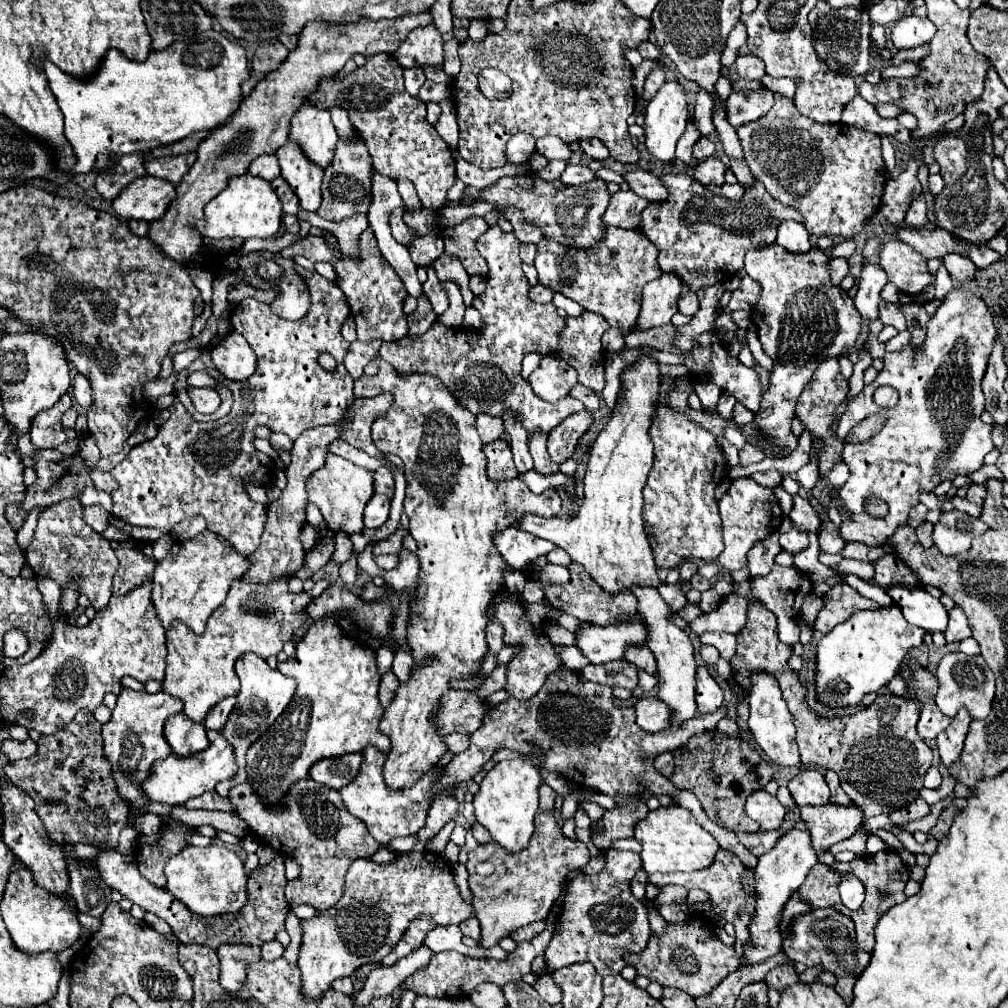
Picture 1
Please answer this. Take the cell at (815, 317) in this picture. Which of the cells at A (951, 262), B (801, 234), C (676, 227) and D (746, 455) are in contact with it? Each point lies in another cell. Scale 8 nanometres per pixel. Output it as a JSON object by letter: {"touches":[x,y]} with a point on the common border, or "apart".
{"A":"apart","B":{"touches":[789,250]},"C":{"touches":[750,250]},"D":{"touches":[759,448]}}

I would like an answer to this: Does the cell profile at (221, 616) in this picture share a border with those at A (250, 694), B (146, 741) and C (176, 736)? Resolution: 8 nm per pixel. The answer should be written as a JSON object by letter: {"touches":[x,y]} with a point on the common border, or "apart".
{"A":{"touches":[235,666]},"B":{"touches":[174,696]},"C":{"touches":[191,719]}}

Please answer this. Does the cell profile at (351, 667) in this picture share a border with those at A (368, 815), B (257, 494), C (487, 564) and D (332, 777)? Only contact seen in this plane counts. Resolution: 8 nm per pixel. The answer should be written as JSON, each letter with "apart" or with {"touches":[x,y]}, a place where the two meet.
{"A":{"touches":[374,747]},"B":"apart","C":{"touches":[384,732]},"D":{"touches":[330,756]}}

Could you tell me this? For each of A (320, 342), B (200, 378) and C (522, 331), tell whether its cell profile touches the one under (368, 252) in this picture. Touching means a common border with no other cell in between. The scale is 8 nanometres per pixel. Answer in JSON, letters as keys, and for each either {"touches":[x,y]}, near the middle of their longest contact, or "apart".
{"A":{"touches":[344,295]},"B":"apart","C":{"touches":[395,340]}}

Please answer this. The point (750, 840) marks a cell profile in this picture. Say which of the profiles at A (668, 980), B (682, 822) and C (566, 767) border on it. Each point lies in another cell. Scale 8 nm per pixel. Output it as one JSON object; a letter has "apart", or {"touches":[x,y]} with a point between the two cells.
{"A":"apart","B":"apart","C":{"touches":[745,847]}}

